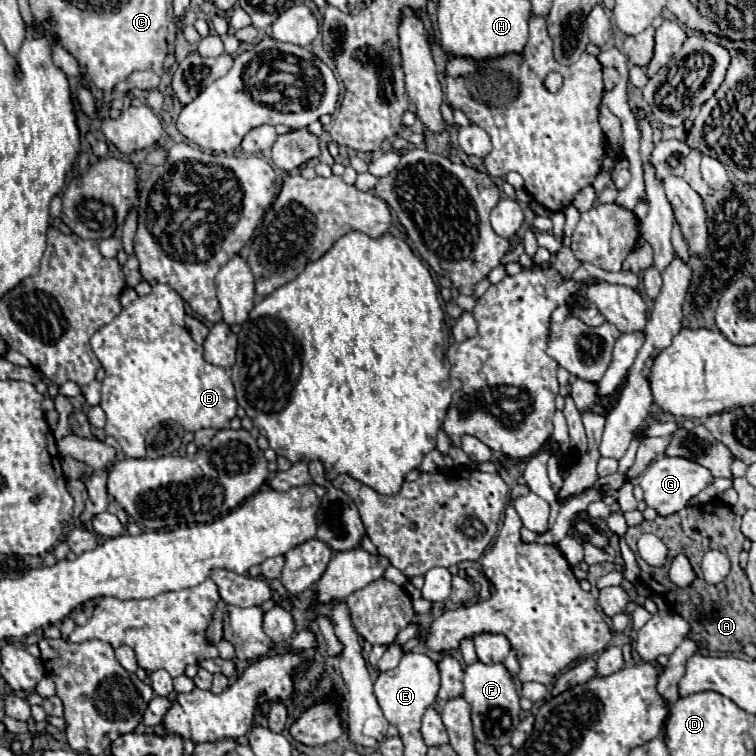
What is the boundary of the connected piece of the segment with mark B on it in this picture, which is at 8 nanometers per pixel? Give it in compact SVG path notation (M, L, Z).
M154 285L148 295L138 295L120 315L98 329L90 337L90 345L102 363L106 377L102 381L102 401L100 407L106 413L106 435L114 437L126 457L146 457L144 437L146 433L162 421L176 421L186 427L186 431L198 431L200 427L228 429L230 419L236 415L234 385L226 369L206 363L204 349L194 343L184 327L184 301L170 285Z

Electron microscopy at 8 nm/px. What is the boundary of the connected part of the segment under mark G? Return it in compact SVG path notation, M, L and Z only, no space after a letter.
M658 457L648 465L648 469L640 475L640 487L644 489L644 501L648 507L654 507L658 515L672 515L688 505L692 497L696 497L712 479L712 473L696 461L682 457Z

